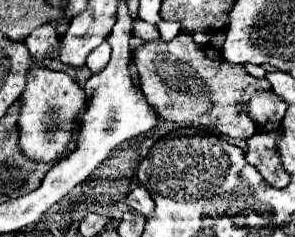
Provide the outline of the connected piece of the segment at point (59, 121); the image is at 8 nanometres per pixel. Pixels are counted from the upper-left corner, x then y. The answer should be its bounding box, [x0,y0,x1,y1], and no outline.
[19,65,85,161]

